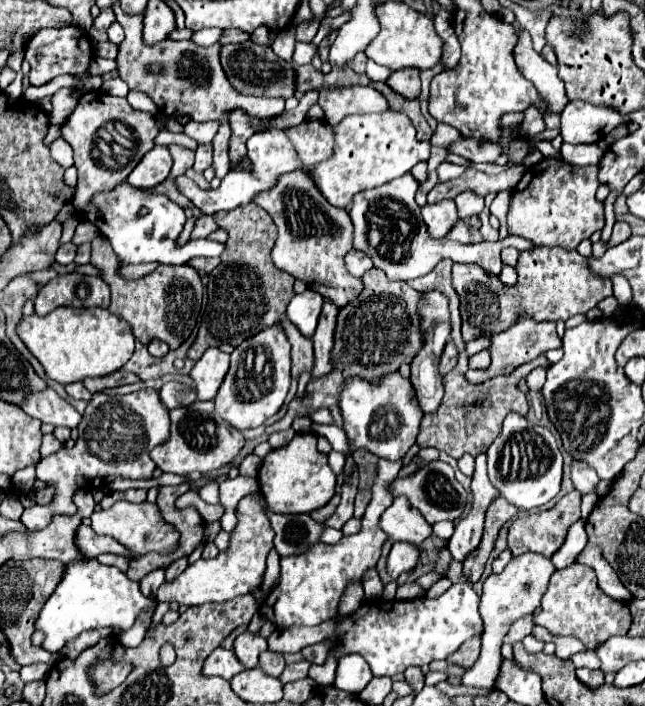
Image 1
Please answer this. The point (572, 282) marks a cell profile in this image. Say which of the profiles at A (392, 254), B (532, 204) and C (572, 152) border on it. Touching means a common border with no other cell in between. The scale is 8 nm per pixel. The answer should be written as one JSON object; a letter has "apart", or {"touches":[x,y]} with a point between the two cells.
{"A":{"touches":[478,265]},"B":{"touches":[557,245]},"C":"apart"}

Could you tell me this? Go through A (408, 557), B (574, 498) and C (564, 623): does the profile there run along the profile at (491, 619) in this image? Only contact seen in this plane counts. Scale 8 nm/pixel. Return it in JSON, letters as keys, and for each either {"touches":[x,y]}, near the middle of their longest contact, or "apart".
{"A":"apart","B":{"touches":[534,552]},"C":{"touches":[547,587]}}

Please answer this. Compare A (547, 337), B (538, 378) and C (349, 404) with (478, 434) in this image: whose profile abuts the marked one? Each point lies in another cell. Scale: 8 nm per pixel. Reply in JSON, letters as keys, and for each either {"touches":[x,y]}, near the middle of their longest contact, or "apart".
{"A":{"touches":[501,374]},"B":{"touches":[536,367]},"C":{"touches":[419,427]}}

